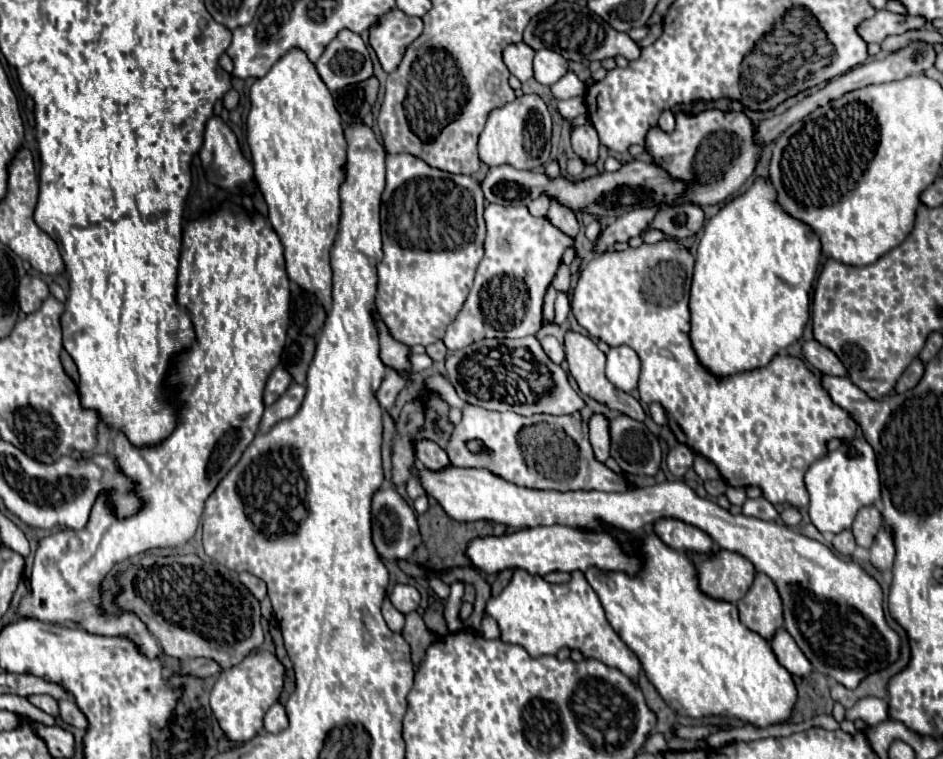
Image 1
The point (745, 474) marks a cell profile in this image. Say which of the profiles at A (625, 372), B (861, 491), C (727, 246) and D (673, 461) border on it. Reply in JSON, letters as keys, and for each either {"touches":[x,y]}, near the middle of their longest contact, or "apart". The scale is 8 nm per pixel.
{"A":{"touches":[636,354]},"B":{"touches":[804,481]},"C":{"touches":[694,349]},"D":{"touches":[688,446]}}

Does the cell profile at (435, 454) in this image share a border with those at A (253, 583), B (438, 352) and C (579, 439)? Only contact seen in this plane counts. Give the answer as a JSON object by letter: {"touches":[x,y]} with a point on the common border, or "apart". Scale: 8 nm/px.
{"A":"apart","B":"apart","C":{"touches":[448,456]}}

